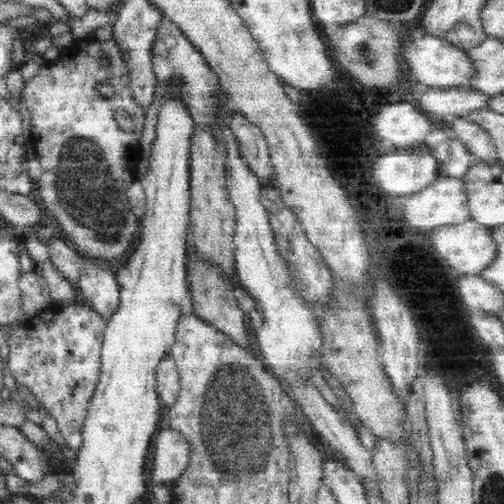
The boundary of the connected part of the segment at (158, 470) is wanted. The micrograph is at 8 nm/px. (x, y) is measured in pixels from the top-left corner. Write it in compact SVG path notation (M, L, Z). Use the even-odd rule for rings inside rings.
M162 429L152 444L152 458L144 473L144 488L168 484L186 466L186 443L174 431Z

